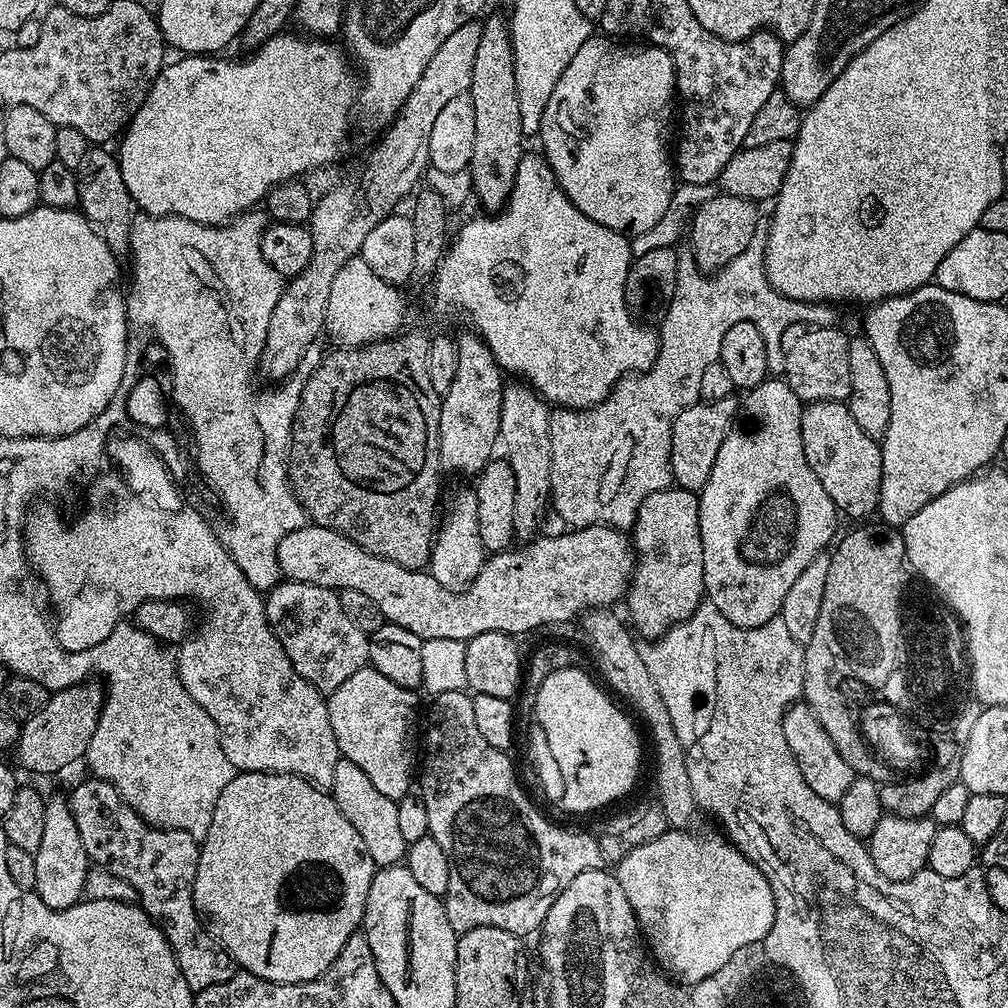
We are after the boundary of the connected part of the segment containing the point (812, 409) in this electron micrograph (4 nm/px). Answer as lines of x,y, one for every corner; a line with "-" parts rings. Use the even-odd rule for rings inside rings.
818,400
809,403
800,414
800,429
802,430
802,446
808,459
808,465
814,470
818,482
830,494
837,509
848,516
868,516
877,511
880,503
880,479
882,478
881,445
873,437
868,436
854,422
847,403
839,400

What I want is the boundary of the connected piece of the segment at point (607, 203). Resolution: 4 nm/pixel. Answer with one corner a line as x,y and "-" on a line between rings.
593,35
570,58
570,66
562,70
562,78
558,78
558,86
554,86
554,94
546,102
546,110
542,114
542,122
538,133
538,141
544,147
542,151
543,159
554,177
555,183
568,195
568,201
574,205
586,218
598,222
607,228
613,228
616,232
625,234
635,234
644,232
650,226
654,226
668,212
668,203
672,200
674,191
674,168
670,163
670,146
668,150
668,140
664,135
668,132
668,119
672,116
672,98
677,95
677,80
675,63
672,55
666,49
653,46
641,46
636,42
617,42
612,38
605,38
603,35

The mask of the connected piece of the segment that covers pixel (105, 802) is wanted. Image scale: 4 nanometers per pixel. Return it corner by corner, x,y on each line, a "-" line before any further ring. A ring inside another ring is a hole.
87,778
76,789
72,796
67,797
70,810
74,814
74,822
78,825
78,834
82,834
82,846
86,850
89,861
95,867
104,868
110,874
114,874
117,881
132,884
136,891
135,899
141,908
159,922
166,929
166,935
172,950
176,953
176,961
182,970
182,978
192,987
193,993
206,990
206,986
214,986
218,982
228,980
234,974
232,955
216,941
211,931
206,930
205,925
199,919
193,918
192,887
198,870
198,858
200,857
200,846
197,840
186,830
177,828
155,828
148,826
143,828
140,815
120,797
120,792
115,784
-
192,919
184,928
184,920

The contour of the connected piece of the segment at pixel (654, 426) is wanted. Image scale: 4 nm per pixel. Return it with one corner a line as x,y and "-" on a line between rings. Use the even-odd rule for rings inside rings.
758,230
747,250
712,275
701,272
691,255
681,255
676,261
674,283
670,288
672,301
668,304
664,321
658,324
660,349
651,368
643,374
623,376
612,393
593,408
557,407
551,413
549,434
552,471
558,471
564,480
568,480
568,484
572,484
572,488
576,488
576,492
560,492
560,499
554,502
554,509
568,526
577,529
607,524
610,528
631,529
636,523
636,511
640,509
640,503
650,494
660,492
673,483
671,468
664,469
664,456
670,458
672,449
672,427
682,410
700,400
702,370
719,361
722,338
726,338
730,326
737,322
754,322
754,326
758,326
758,334
762,334
766,342
768,370
772,374
783,373
786,351
784,335
795,324
808,323
804,325
809,329
837,327
836,312
832,309
835,307
831,303
791,300
774,290
764,267
767,246
768,232

